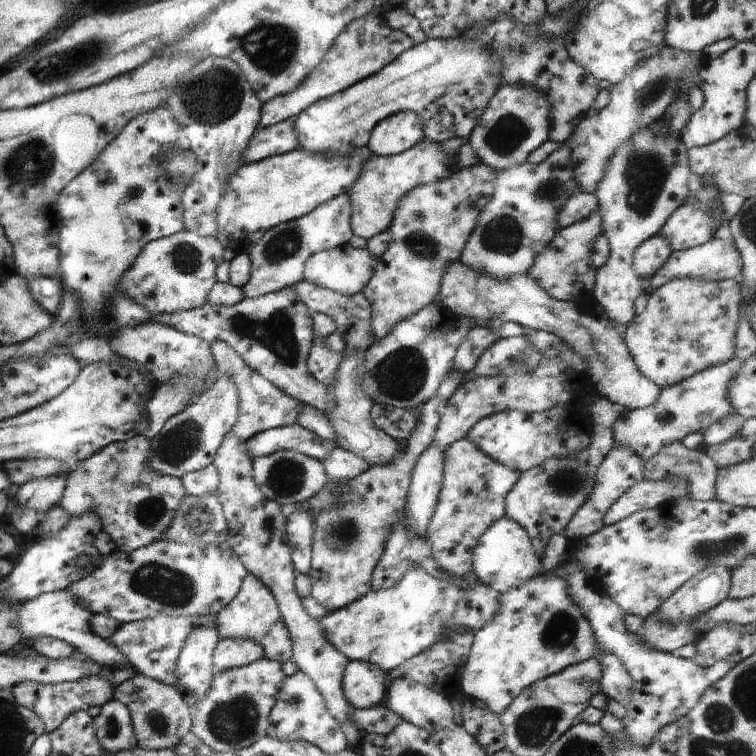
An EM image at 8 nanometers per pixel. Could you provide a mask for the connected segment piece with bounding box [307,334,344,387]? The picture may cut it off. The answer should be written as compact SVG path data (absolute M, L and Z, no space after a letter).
M316 334L307 360L308 370L318 382L328 387L332 385L343 355L343 353L332 352L325 345L324 338Z

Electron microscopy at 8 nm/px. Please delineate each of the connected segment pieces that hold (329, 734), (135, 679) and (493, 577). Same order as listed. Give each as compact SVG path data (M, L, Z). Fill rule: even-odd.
M300 670L284 677L280 683L280 690L269 714L267 736L281 741L306 741L333 755L349 746L346 735L337 720L328 712L325 700L316 685Z
M138 672L124 681L124 688L117 686L113 698L124 702L128 707L135 737L141 747L147 749L174 749L180 739L191 732L193 725L190 705L180 693L178 686L164 684Z
M504 515L480 536L479 543L473 550L472 568L480 582L499 593L507 593L544 573L541 560L522 526Z

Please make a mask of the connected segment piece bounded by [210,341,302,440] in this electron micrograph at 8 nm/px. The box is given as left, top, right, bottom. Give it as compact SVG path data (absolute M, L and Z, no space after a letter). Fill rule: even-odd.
M214 341L210 345L213 359L219 370L218 374L220 376L227 376L239 386L241 396L240 418L230 431L242 437L244 440L248 440L255 433L261 433L270 428L293 425L297 422L297 416L302 406L299 401L276 388L276 386L268 382L259 372L253 371L229 344L222 341Z

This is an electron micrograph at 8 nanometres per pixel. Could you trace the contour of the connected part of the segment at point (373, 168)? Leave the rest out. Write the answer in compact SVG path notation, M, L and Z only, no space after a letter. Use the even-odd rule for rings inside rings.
M427 138L411 149L391 157L370 154L359 180L346 193L351 198L353 234L368 240L385 230L390 230L398 203L407 195L407 192L421 184L445 179L456 172L457 168L454 157L444 153L436 143Z

